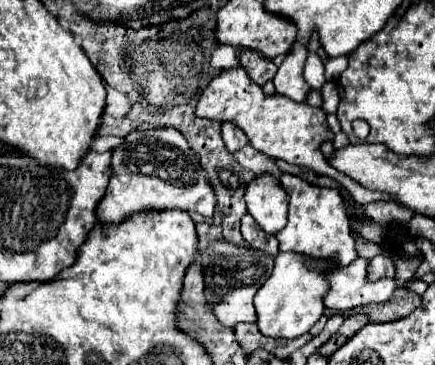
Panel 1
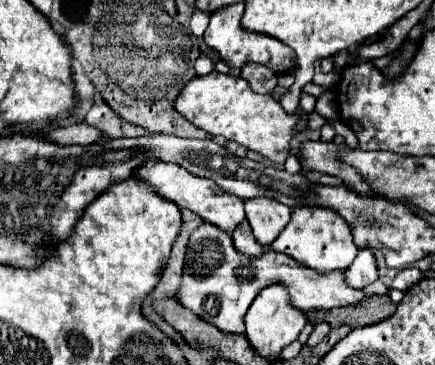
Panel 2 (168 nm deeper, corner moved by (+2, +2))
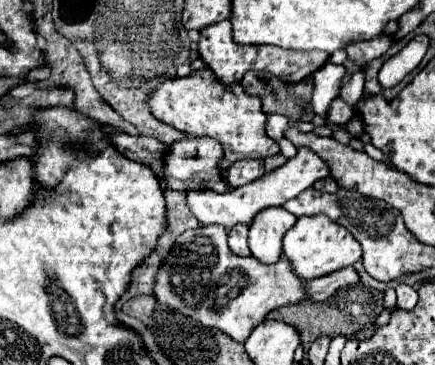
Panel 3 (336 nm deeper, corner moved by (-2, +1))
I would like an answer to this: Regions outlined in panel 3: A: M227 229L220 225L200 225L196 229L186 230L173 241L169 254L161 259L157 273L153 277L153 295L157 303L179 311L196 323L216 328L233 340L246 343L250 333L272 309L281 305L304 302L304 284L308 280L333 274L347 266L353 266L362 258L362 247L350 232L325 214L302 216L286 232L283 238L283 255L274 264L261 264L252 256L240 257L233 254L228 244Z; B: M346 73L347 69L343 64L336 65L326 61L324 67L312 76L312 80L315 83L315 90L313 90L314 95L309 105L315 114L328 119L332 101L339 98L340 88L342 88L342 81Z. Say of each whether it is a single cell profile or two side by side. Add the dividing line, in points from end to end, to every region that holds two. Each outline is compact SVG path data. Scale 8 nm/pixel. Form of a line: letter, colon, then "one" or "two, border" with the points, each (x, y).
A: two, border (283, 255), (288, 261), (291, 270), (306, 281)
B: one

